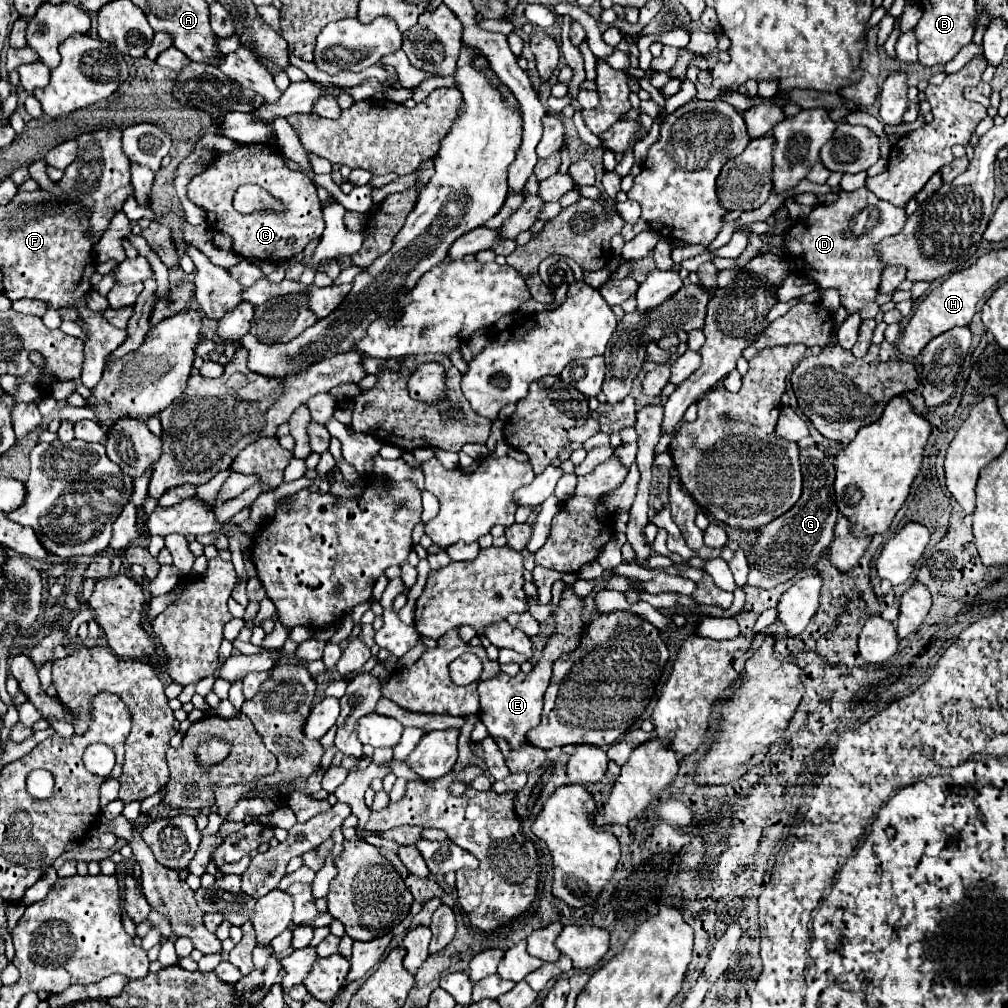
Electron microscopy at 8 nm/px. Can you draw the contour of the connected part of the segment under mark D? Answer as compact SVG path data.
M860 188L856 192L840 192L838 202L830 206L820 204L812 208L812 212L804 220L794 222L794 226L784 236L784 254L788 254L792 262L800 268L804 264L804 274L812 278L820 288L838 288L842 306L848 310L848 314L860 312L862 318L874 318L880 312L876 296L878 296L878 280L884 270L884 264L878 260L876 246L880 244L880 240L896 236L904 228L904 222L906 222L906 212L902 208L894 208L890 202L876 198L868 188Z

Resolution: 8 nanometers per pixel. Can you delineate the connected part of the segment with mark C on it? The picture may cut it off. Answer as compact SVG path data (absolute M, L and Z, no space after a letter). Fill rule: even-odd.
M240 144L230 152L218 152L218 160L206 172L200 172L190 180L188 184L188 198L206 210L206 222L210 230L226 232L232 236L234 252L242 258L254 258L254 260L268 260L268 262L280 262L286 258L292 258L304 250L306 244L320 238L324 232L324 220L322 220L322 208L320 198L316 194L316 186L296 170L290 170L286 166L284 156L270 144ZM242 184L258 184L266 188L272 196L282 200L284 214L274 212L254 212L254 214L238 214L232 208L232 196ZM288 236L296 238L294 246L286 246Z

